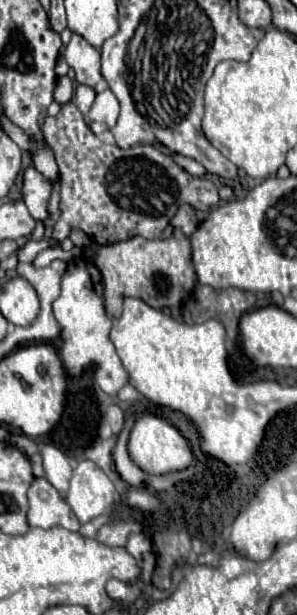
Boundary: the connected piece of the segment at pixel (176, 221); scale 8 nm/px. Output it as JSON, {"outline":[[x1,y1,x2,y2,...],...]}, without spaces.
{"outline":[[187,204,182,205,182,208,178,208,176,216,170,220,170,224,176,228,176,230,182,230,186,236,196,228,196,214,192,208,188,208]]}

